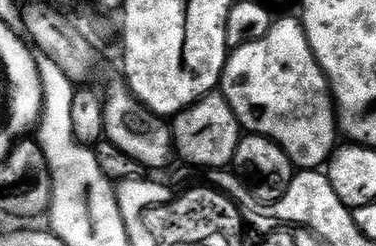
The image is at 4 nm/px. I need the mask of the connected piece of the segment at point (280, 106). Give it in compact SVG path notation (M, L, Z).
M278 18L263 37L234 46L225 60L219 91L231 105L242 128L246 132L278 143L285 151L286 157L292 161L294 168L320 168L333 154L338 142L336 139L337 135L339 136L339 120L335 114L329 80L326 79L325 71L311 49L304 26L298 20L296 23L293 19Z

